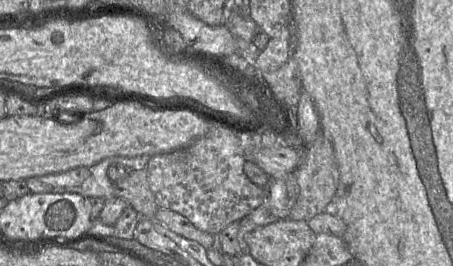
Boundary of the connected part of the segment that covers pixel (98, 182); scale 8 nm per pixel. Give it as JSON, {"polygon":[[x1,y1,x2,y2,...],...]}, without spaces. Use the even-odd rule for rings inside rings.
{"polygon":[[111,156,90,167,79,167,61,173,30,177,25,180,30,193,77,193,84,198,115,198,112,181,107,175,110,165,122,165,134,171,146,169,149,156]]}

